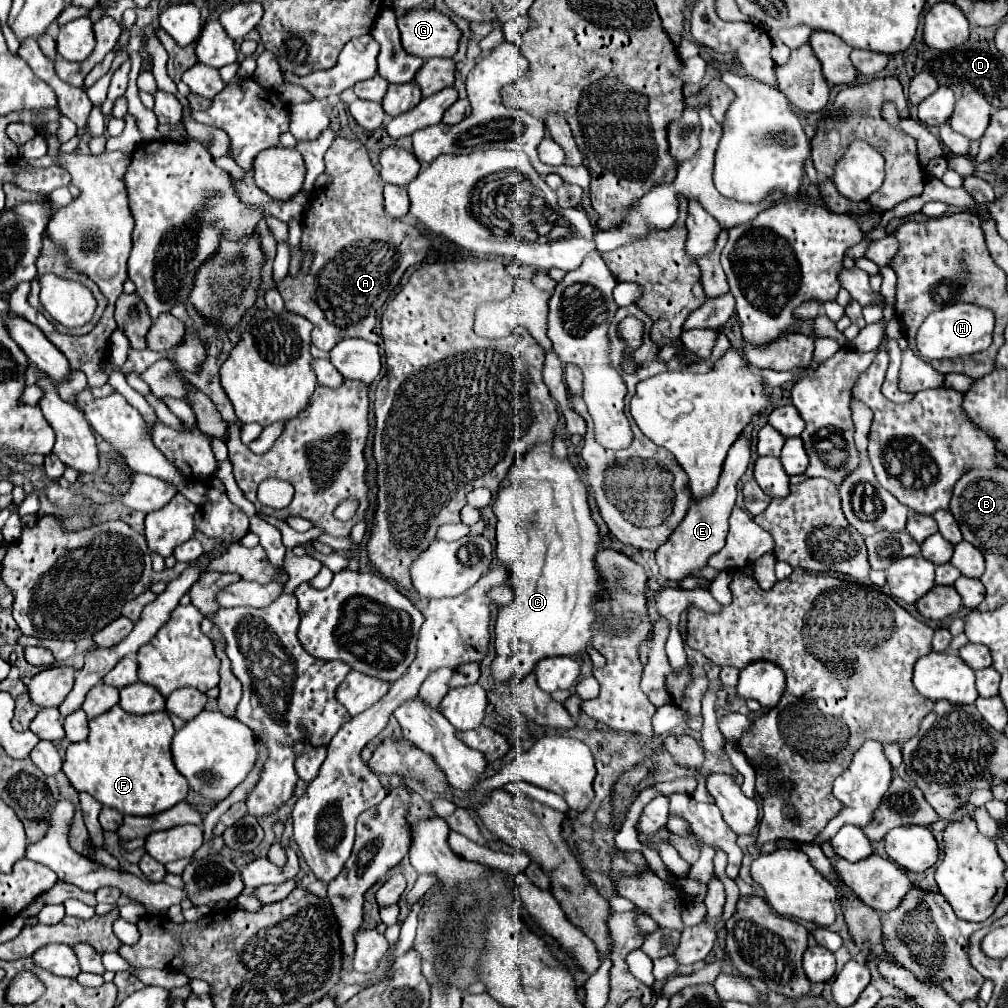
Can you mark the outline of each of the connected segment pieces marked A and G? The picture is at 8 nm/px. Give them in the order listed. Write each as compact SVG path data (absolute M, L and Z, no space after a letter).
M338 136L328 148L324 162L326 162L326 174L330 176L330 182L312 194L312 204L302 218L300 252L304 258L308 250L314 250L312 268L308 270L308 274L304 272L298 272L296 276L288 274L286 278L276 282L276 288L284 298L284 306L290 312L300 314L314 324L312 344L320 350L332 350L334 342L340 342L346 338L364 338L368 342L378 342L378 334L376 334L378 310L388 300L392 290L398 286L406 268L422 262L434 248L428 242L428 238L424 238L414 226L402 224L400 220L388 218L384 214L384 208L382 208L384 184L380 182L380 176L372 166L368 152L360 140L346 140Z
M412 10L408 16L402 16L398 20L398 30L402 38L402 46L406 52L438 52L434 56L442 58L448 54L450 58L458 50L458 40L460 40L460 30L450 22L448 16L436 12L436 10Z

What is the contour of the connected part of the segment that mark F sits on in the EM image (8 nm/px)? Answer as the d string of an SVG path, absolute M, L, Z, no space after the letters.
M120 706L110 708L102 716L90 720L90 734L84 742L74 742L66 750L66 758L62 762L62 772L68 776L70 784L78 792L88 792L100 804L116 808L122 814L134 816L152 816L164 812L186 798L190 786L188 780L176 770L170 756L170 742L174 736L172 720L168 712L152 712L152 714L128 714Z

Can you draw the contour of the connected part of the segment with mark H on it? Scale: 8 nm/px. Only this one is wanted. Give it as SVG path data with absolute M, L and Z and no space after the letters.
M952 304L942 308L940 312L932 312L918 334L918 350L922 358L928 360L944 360L964 355L973 355L984 351L992 343L992 328L994 328L994 314L986 308L978 308L974 304Z

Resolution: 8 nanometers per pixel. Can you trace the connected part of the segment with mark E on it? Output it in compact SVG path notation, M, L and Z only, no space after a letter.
M740 436L732 444L732 448L728 450L726 462L724 462L720 482L718 482L716 490L712 492L712 496L706 496L700 502L690 504L684 520L672 532L668 542L656 550L656 564L660 568L660 576L664 576L668 582L680 582L686 576L692 576L694 572L702 570L708 564L708 558L712 554L720 552L720 548L724 546L724 538L728 534L728 516L730 516L734 502L736 502L736 484L738 484L740 476L746 472L748 462L750 462L750 446L748 444L750 442L746 436Z

